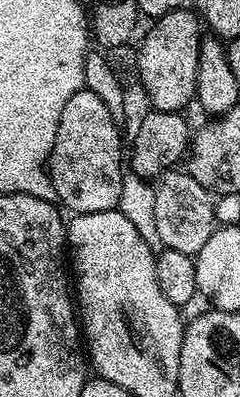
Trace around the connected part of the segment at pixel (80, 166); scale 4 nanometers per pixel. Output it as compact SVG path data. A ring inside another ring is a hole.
M80 89L67 99L63 115L59 115L59 127L55 131L55 143L51 147L47 172L53 184L53 196L70 214L94 213L118 208L123 201L123 177L121 181L121 127L107 111L103 99L90 89Z

